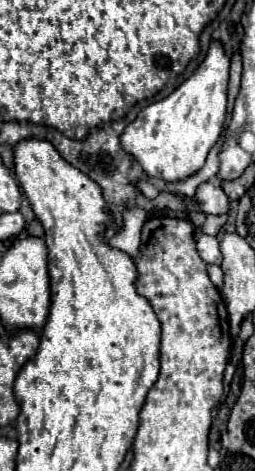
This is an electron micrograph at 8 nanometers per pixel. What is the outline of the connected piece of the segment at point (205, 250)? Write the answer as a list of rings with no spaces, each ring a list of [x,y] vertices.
[[[200,235],[196,241],[196,251],[206,263],[216,263],[216,265],[222,263],[222,253],[220,253],[220,245],[216,237]]]

